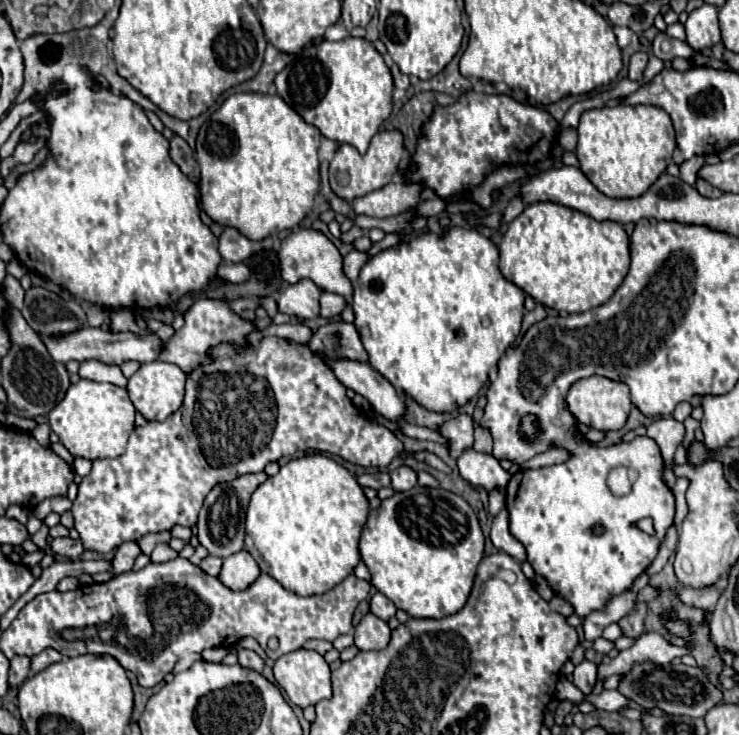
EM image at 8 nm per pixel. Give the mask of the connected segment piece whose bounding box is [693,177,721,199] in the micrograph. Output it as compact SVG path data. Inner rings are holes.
M701 177L695 181L695 185L693 185L693 187L695 187L703 197L711 197L711 199L713 199L713 197L719 197L719 195L721 195L721 191L719 191L719 189L715 189L713 185L709 185L709 183L707 183L707 181L703 181Z

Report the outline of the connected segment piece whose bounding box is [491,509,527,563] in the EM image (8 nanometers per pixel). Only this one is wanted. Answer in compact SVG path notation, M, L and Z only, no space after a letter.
M503 509L491 527L491 541L499 551L505 551L507 555L511 555L515 561L525 563L527 553L523 553L523 545L519 545L519 541L515 541L515 537L511 537L509 531L509 521L507 521L507 509Z

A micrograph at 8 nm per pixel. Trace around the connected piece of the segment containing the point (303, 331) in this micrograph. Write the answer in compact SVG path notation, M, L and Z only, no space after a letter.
M285 323L285 325L269 325L267 329L257 333L257 337L267 337L267 335L277 335L295 343L307 343L313 331L301 323Z

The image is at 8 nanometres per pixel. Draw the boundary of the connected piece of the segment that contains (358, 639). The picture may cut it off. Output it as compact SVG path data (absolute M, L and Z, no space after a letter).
M367 613L361 623L355 629L355 645L361 651L381 651L391 641L391 629L389 625L375 617L373 613Z

